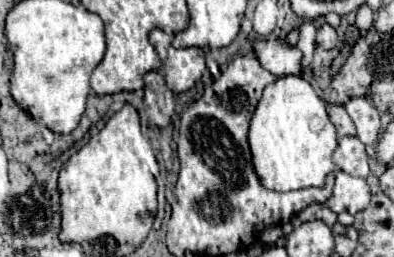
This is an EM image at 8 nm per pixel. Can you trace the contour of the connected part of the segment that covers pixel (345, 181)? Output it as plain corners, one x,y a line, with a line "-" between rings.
343,171
335,173
335,187
333,187
333,197
327,199
327,205
335,211
347,211
351,215
363,211
369,207
369,199
371,199
371,189
367,185
365,179
361,177
353,177
347,175

